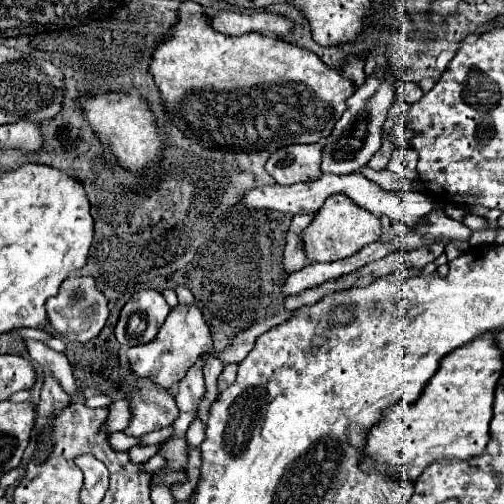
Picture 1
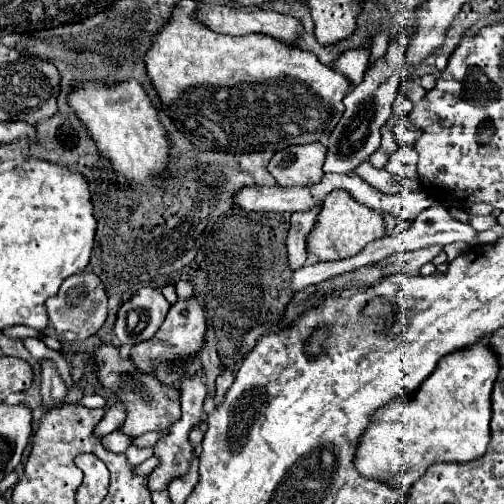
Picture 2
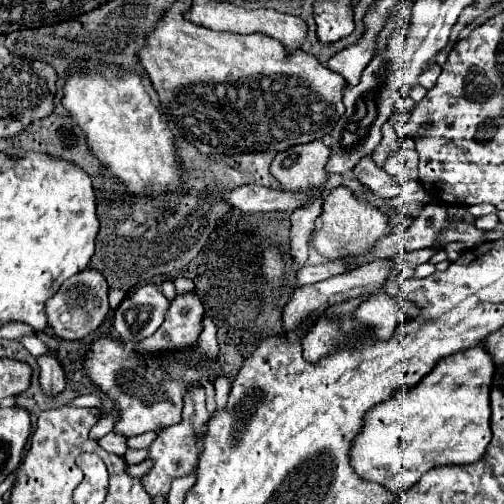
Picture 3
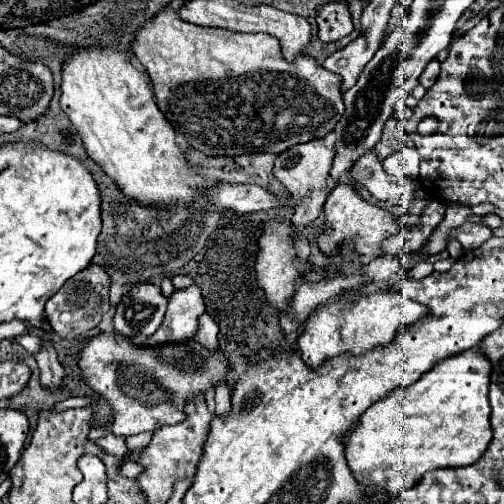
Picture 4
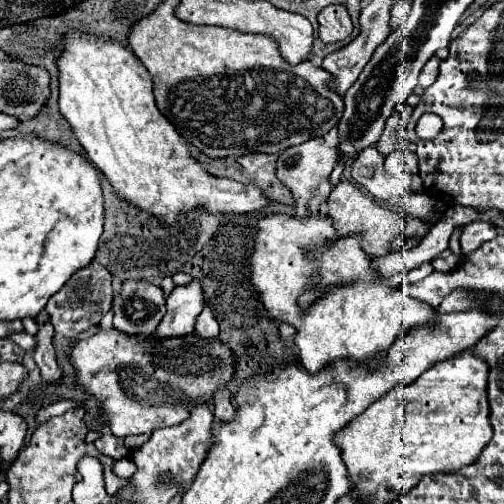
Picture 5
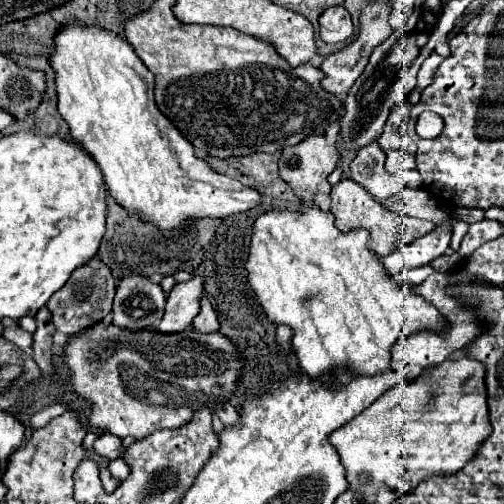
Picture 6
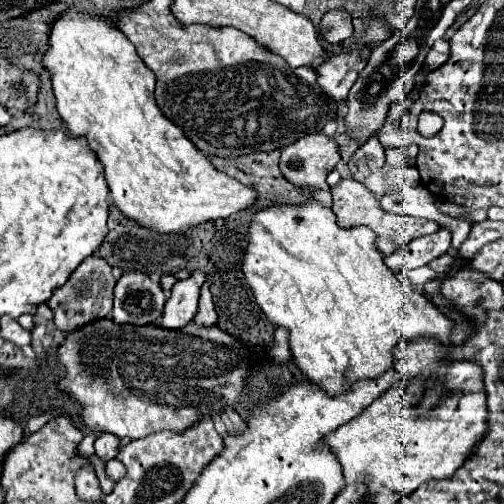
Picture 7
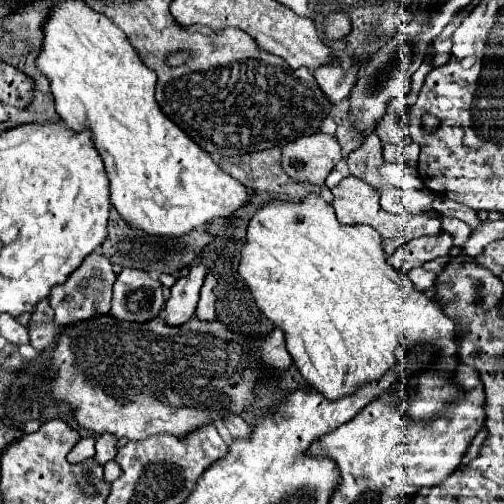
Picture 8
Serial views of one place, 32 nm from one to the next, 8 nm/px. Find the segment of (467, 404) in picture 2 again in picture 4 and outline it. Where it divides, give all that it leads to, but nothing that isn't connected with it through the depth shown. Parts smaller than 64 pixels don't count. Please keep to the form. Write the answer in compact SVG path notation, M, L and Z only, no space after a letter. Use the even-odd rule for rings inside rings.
M470 348L440 360L410 388L398 388L388 398L372 404L362 414L356 430L352 430L352 434L346 438L346 460L352 474L366 486L378 486L380 494L390 494L396 498L400 492L412 488L422 474L430 472L432 468L460 468L474 464L492 440L488 402L490 374L490 360L480 352L480 348Z

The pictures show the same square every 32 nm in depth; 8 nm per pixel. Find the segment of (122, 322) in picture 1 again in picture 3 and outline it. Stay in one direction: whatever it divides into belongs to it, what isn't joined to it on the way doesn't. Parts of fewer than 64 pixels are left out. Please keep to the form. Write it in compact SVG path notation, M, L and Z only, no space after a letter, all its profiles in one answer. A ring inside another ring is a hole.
M142 286L118 306L114 332L122 342L138 344L162 326L168 306L170 302L156 286Z

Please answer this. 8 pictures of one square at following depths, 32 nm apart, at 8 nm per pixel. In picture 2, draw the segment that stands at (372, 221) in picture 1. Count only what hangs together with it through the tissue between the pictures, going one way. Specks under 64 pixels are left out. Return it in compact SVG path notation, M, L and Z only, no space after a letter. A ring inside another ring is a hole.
M332 192L332 196L326 196L322 210L316 218L314 230L310 230L306 238L306 248L308 252L316 254L318 260L330 262L330 260L340 260L354 256L360 252L368 242L374 242L384 236L384 220L380 214L374 214L372 210L364 208L362 204L356 204L348 196L348 192Z

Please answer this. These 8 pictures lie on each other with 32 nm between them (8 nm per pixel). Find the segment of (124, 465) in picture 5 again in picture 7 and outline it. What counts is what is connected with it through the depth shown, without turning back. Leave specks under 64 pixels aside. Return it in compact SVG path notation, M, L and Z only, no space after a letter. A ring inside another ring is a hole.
M110 460L106 464L106 472L108 472L108 478L112 478L116 482L116 480L120 480L126 474L126 466L120 460Z

